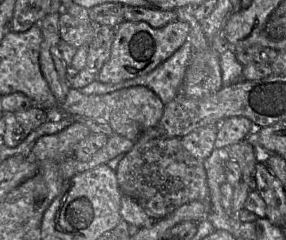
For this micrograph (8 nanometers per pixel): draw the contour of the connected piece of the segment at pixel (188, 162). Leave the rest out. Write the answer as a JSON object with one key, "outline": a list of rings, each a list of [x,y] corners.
{"outline":[[[139,136],[132,149],[125,153],[115,168],[119,188],[137,202],[144,211],[155,220],[160,220],[173,213],[180,206],[191,201],[200,201],[209,212],[211,197],[207,182],[204,160],[191,156],[181,145],[180,138],[145,138]]]}

